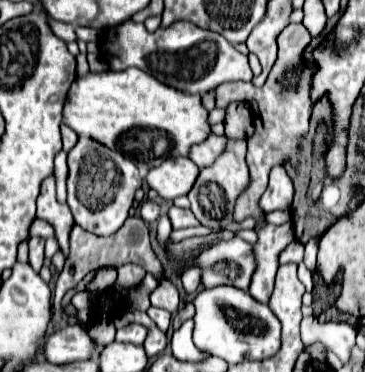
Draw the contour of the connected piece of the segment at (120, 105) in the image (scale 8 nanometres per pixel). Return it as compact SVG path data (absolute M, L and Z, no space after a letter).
M126 68L122 72L110 70L102 74L90 72L76 78L68 90L62 116L76 134L86 134L122 152L138 166L142 176L154 166L160 166L166 158L188 156L194 144L204 142L212 134L202 94L186 94L166 86L140 68Z

